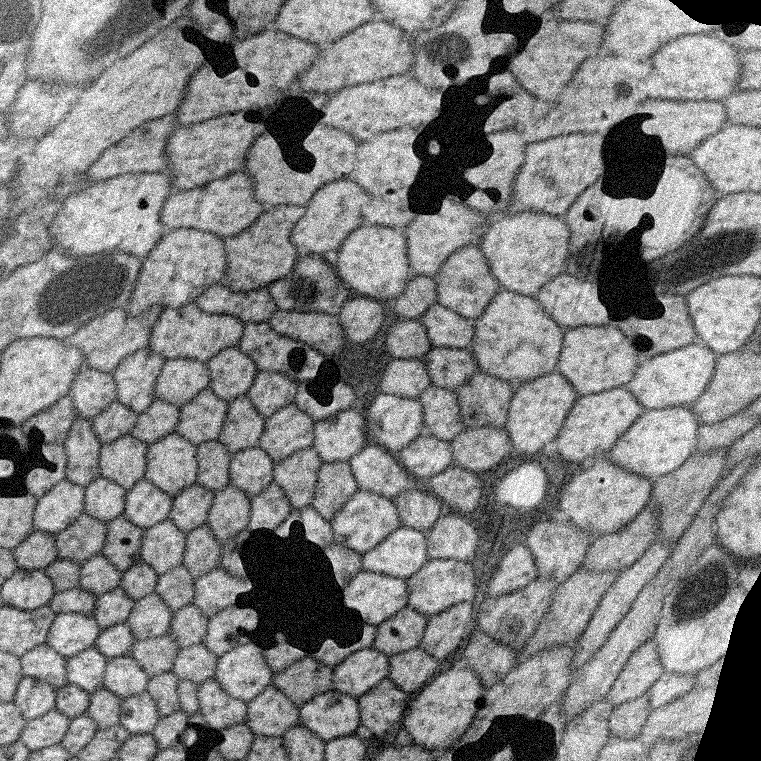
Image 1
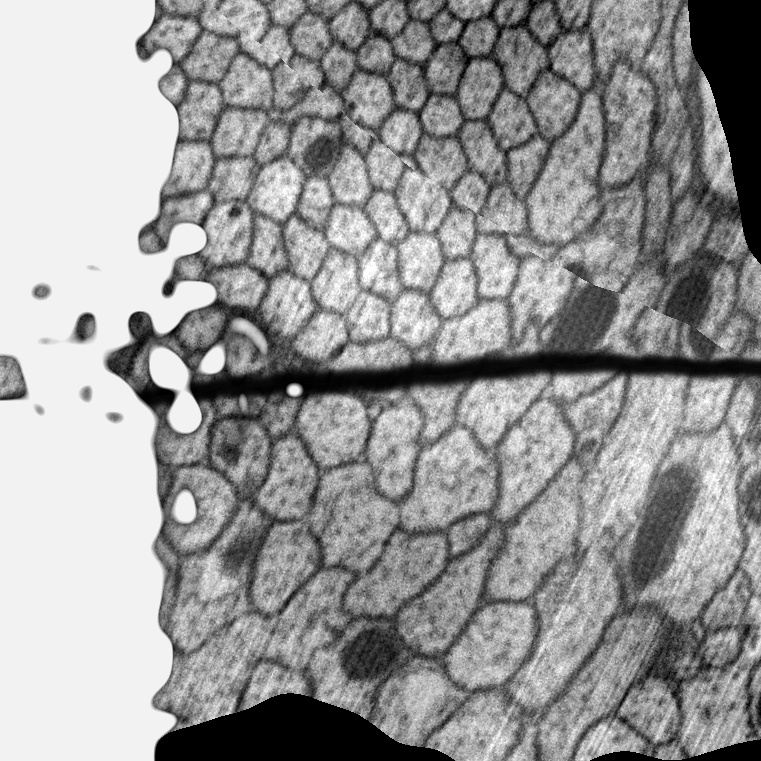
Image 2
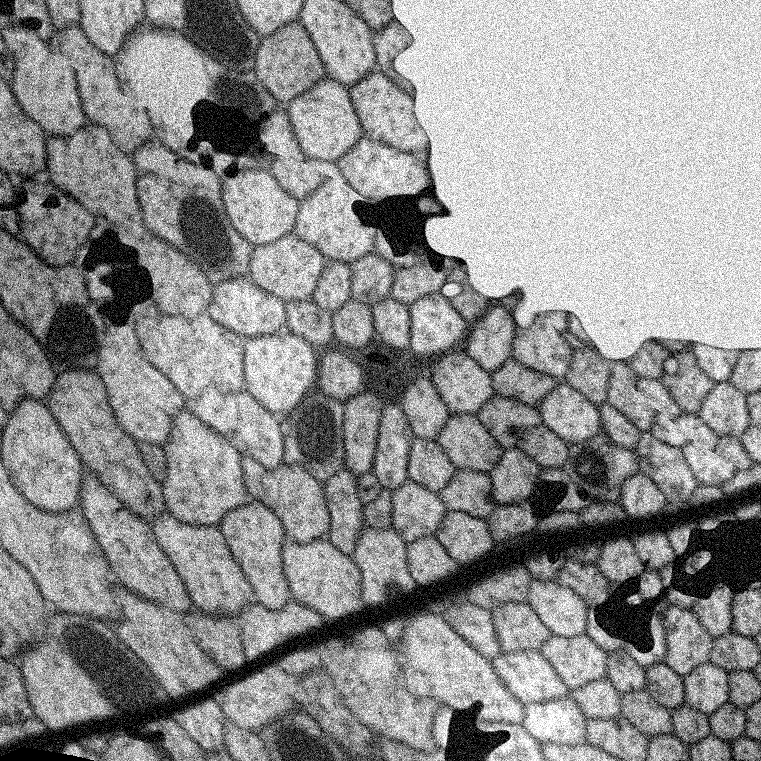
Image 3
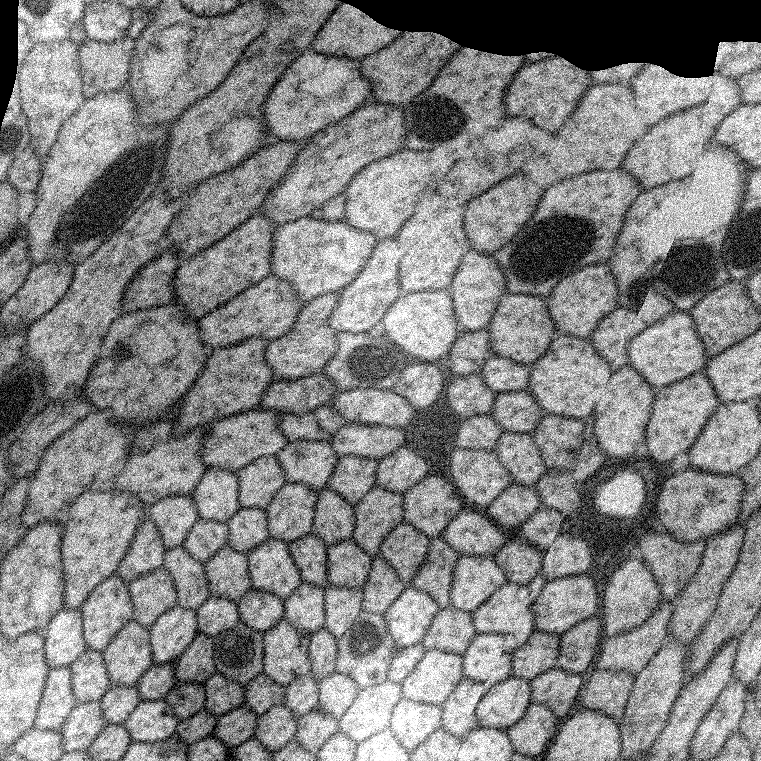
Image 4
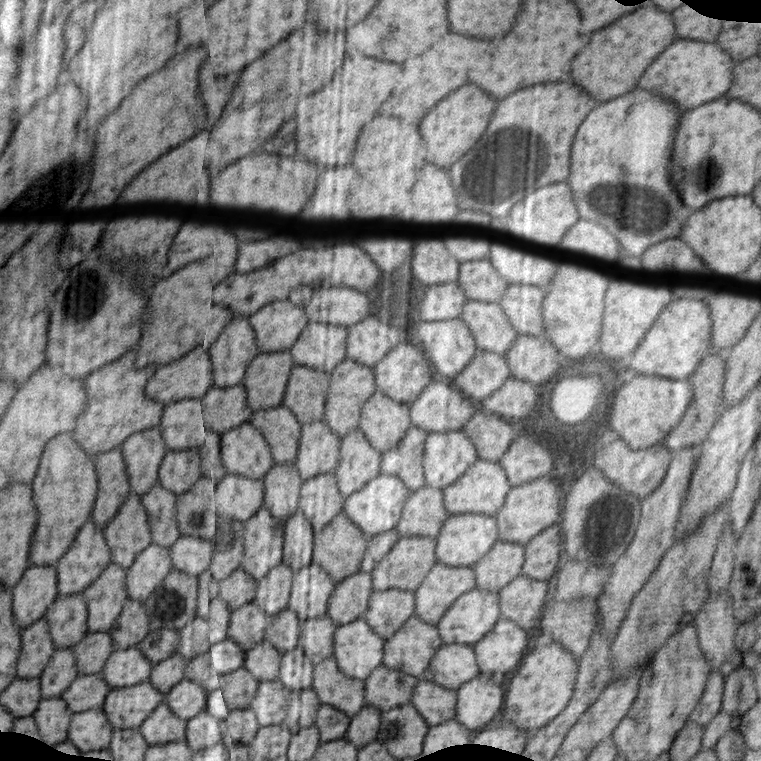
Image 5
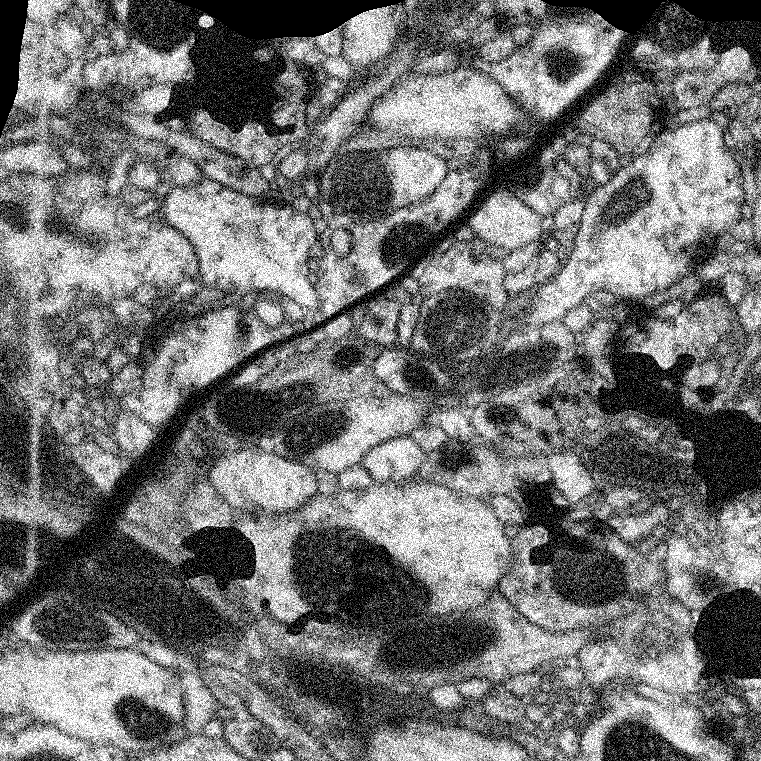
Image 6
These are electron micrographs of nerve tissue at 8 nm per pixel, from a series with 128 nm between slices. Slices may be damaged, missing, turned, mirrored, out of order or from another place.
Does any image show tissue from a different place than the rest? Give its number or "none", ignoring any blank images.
6

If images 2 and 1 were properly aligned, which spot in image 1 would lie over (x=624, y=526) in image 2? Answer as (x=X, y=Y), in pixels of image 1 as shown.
(x=141, y=52)

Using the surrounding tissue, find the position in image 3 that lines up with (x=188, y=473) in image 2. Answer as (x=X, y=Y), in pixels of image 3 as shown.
(x=287, y=201)

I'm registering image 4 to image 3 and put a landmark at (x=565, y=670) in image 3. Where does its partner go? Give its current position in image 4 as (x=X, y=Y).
(x=124, y=641)

